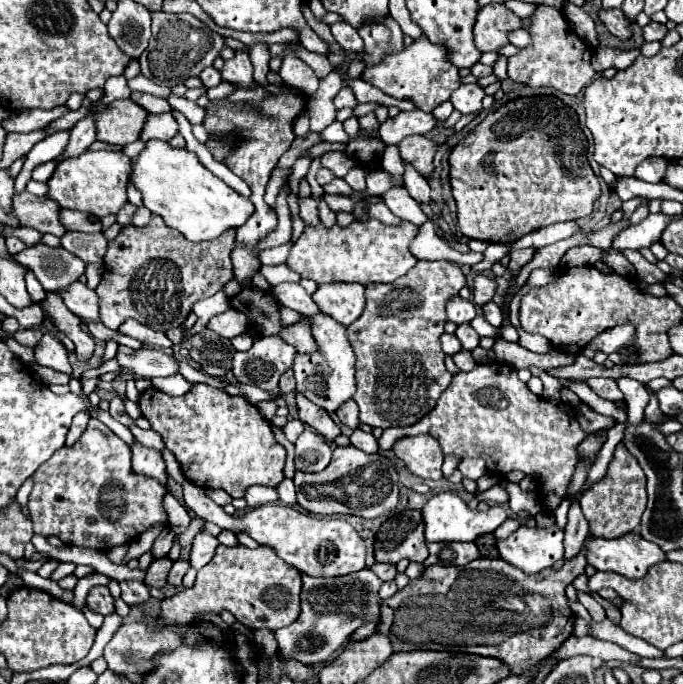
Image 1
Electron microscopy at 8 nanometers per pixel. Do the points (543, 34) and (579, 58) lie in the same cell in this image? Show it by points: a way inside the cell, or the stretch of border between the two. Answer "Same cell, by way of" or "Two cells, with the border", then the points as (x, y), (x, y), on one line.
Same cell, by way of (561, 40)

